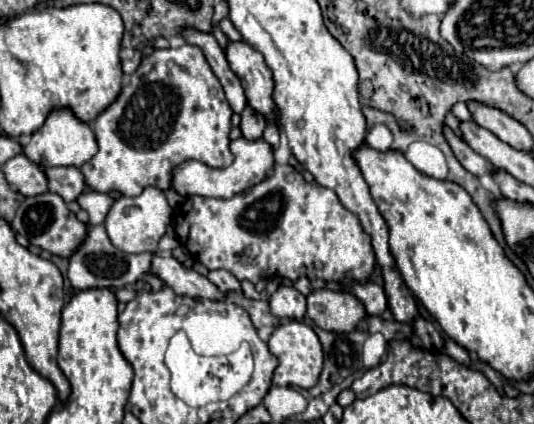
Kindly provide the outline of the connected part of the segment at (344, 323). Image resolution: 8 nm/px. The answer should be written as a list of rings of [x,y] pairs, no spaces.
[[[312,290],[308,296],[306,316],[324,330],[350,332],[362,324],[366,318],[364,306],[348,292],[334,290]]]

